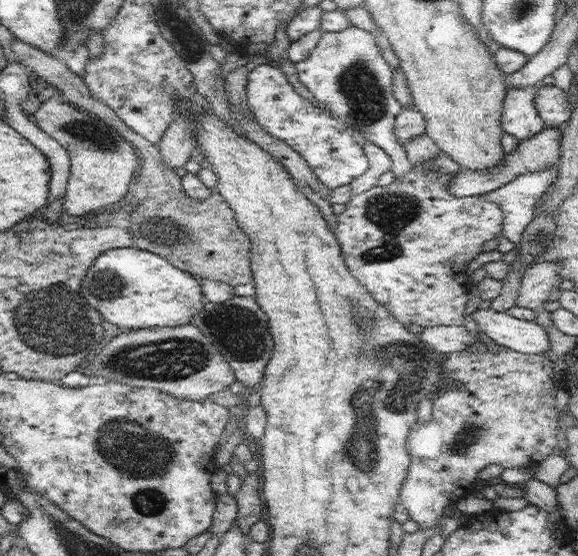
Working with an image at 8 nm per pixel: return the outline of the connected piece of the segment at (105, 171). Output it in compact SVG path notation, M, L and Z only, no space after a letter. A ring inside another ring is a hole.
M58 95L42 102L31 118L68 152L70 175L63 199L66 212L83 217L86 212L97 211L108 205L120 208L121 200L131 186L132 175L139 168L140 158L133 146L100 117L70 104Z

